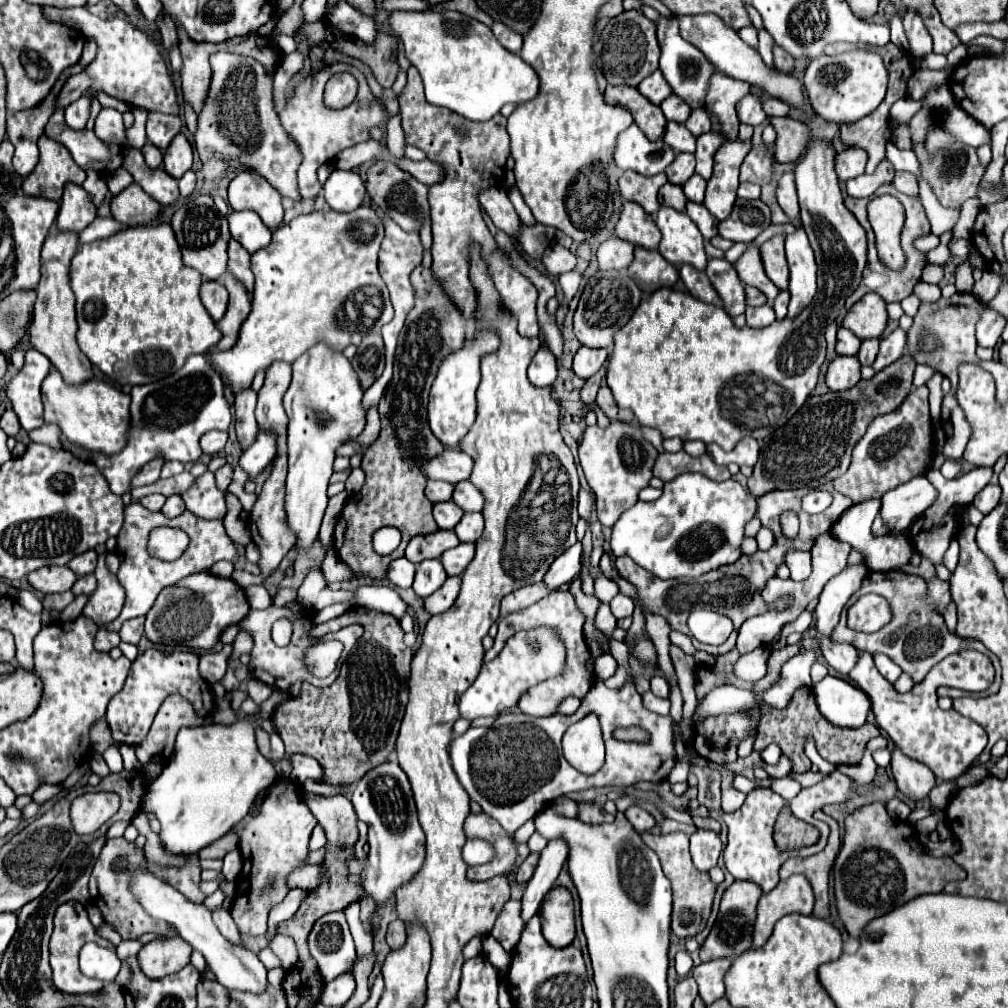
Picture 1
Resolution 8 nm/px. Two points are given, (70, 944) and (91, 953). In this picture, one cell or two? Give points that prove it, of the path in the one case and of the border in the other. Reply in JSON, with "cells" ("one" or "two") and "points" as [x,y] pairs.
{"cells":"two","points":[[107,985],[101,980],[88,978],[81,973],[79,969],[79,953],[87,943],[99,943],[103,948],[115,949]]}

